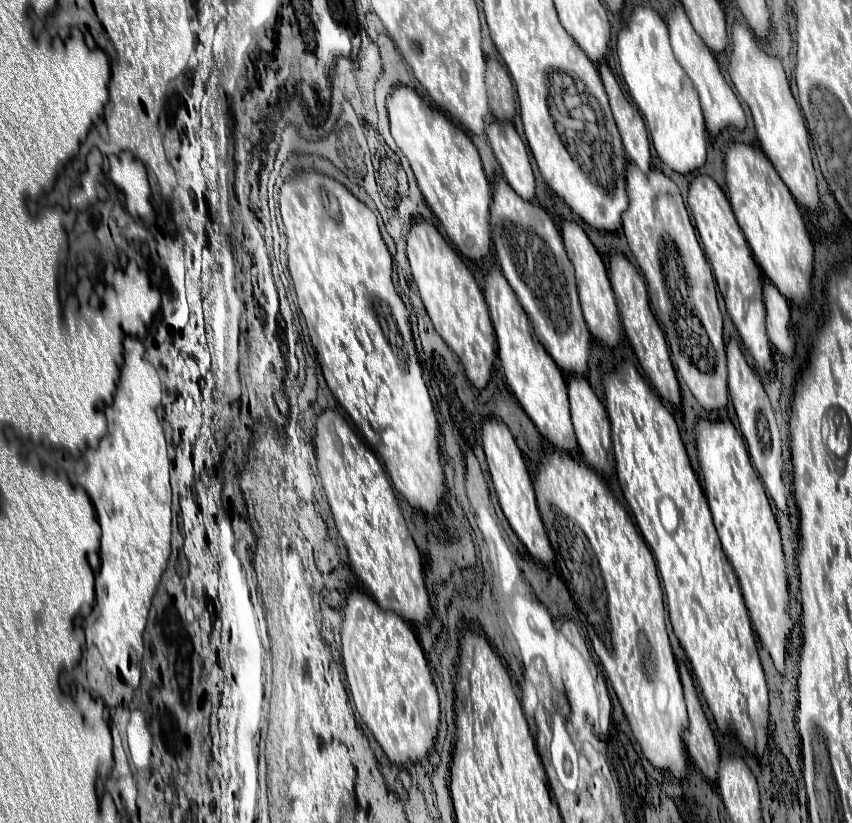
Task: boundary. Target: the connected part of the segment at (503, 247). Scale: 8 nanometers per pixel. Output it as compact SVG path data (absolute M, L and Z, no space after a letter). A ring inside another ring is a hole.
M498 179L490 207L490 229L498 265L528 313L540 343L562 371L584 375L590 355L590 331L580 309L574 269L552 217L536 201L524 201L504 179Z

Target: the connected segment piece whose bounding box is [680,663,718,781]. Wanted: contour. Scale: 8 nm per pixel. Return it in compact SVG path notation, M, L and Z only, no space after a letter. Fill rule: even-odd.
M680 663L680 679L684 685L686 705L688 705L688 717L690 725L684 731L684 743L686 751L692 759L692 763L710 779L716 781L718 777L718 745L714 739L714 733L710 729L710 723L704 715L704 709L698 699L698 691L694 687L694 679L684 663Z

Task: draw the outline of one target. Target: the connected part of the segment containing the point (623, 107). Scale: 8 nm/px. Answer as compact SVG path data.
M602 59L598 63L598 73L604 81L604 87L606 87L606 93L610 99L610 107L612 107L618 131L622 135L622 143L624 143L624 151L626 151L628 159L634 161L644 173L648 173L652 157L650 157L650 141L648 141L648 133L646 133L642 115L628 101L622 85L618 83L618 79L612 73L606 59Z

